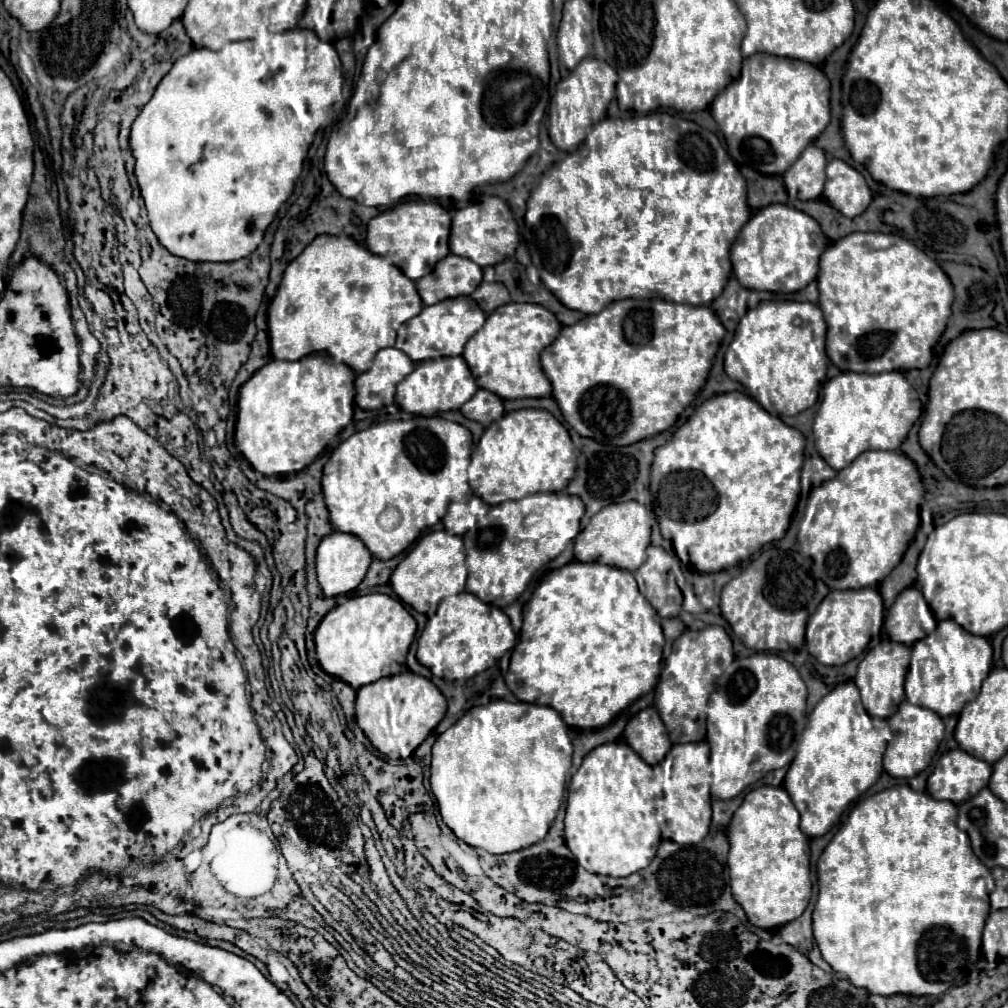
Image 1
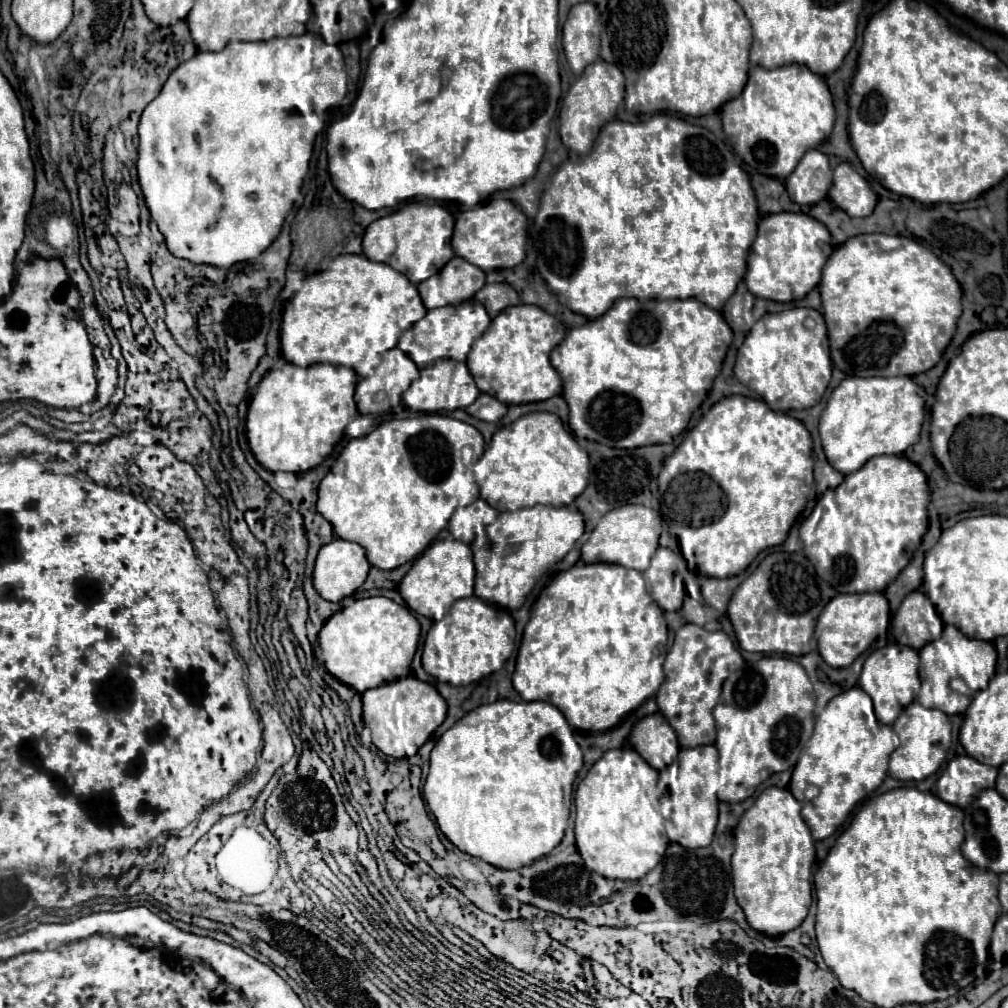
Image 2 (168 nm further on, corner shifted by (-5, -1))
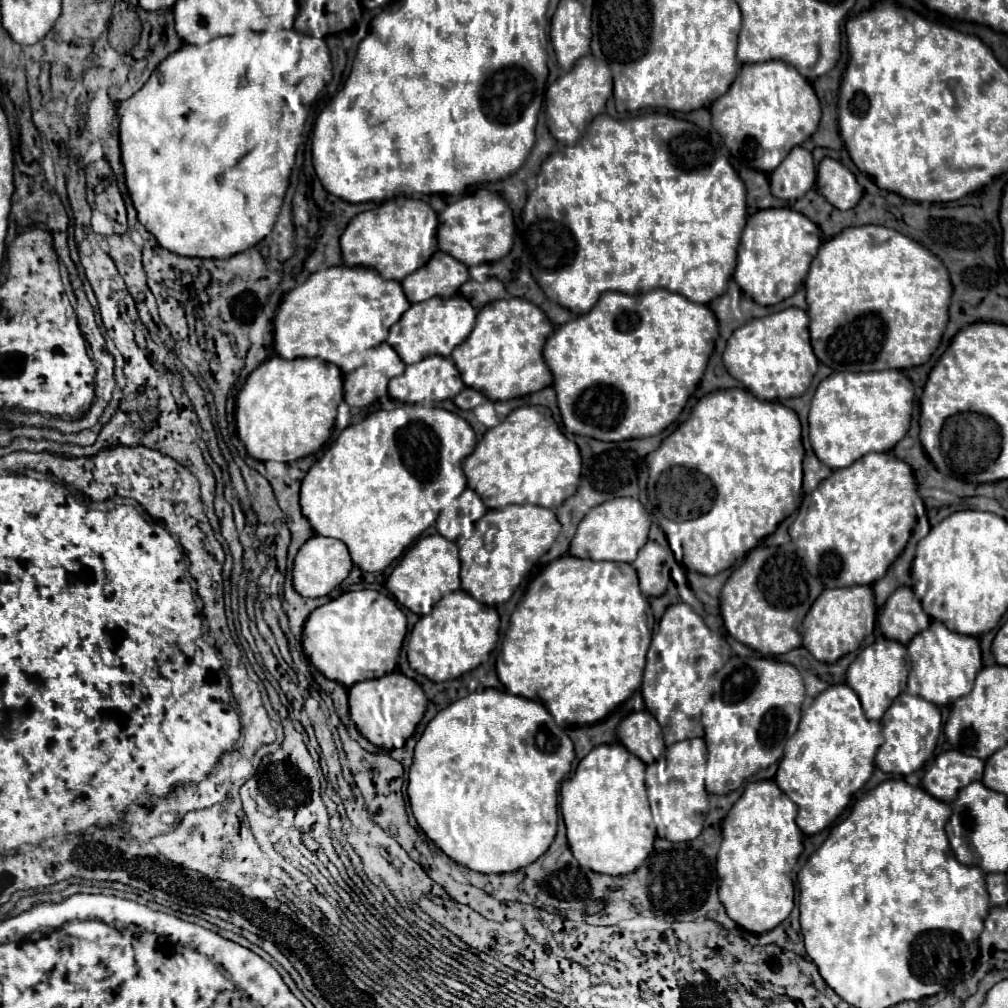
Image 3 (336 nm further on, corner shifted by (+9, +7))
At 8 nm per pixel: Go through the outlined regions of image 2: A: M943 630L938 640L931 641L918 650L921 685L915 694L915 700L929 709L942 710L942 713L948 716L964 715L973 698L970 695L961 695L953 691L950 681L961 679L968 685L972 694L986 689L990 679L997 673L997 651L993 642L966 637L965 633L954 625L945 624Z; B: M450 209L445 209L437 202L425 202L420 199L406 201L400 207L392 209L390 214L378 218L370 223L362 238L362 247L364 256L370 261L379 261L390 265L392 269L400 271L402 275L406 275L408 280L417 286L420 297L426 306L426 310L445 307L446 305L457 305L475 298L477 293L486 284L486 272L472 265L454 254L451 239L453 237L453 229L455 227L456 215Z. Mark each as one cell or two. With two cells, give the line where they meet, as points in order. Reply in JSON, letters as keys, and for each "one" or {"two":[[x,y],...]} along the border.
{"A":"one","B":{"two":[[454,256],[436,273],[416,285]]}}

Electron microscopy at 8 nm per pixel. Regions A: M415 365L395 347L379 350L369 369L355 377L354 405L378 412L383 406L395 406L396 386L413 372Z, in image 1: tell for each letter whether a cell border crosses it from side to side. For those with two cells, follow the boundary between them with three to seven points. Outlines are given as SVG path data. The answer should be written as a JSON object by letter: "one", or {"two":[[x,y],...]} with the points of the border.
{"A":"one"}

